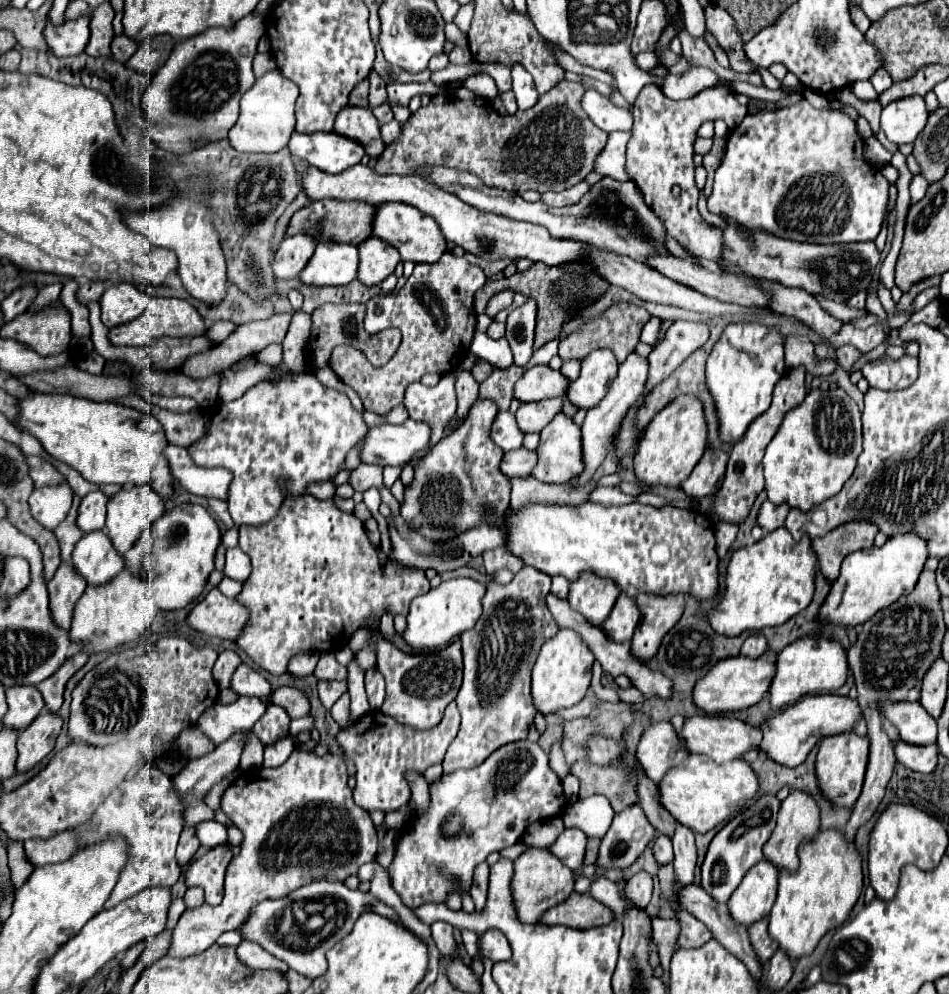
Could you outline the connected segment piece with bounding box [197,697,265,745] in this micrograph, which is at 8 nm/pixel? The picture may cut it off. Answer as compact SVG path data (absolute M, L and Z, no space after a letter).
M239 697L231 705L213 705L199 721L197 729L211 737L215 745L227 741L239 729L251 729L255 721L265 713L265 705L257 697Z

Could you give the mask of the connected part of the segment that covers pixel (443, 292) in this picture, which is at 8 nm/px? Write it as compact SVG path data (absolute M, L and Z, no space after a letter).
M451 249L443 253L443 257L437 263L427 263L427 265L415 265L413 275L407 279L401 291L395 295L379 295L373 297L369 303L366 303L366 313L364 319L364 328L369 334L376 334L389 329L389 327L399 327L403 331L403 341L397 353L391 357L391 361L383 367L373 367L367 357L357 351L355 347L335 347L329 359L329 367L335 371L335 375L349 387L353 387L361 398L367 411L372 411L378 415L386 415L392 408L403 401L405 389L419 381L425 373L449 373L457 365L463 363L463 359L469 355L471 339L475 333L477 325L477 315L473 311L473 295L485 285L487 277L485 273L477 267L467 263L463 257L457 257Z

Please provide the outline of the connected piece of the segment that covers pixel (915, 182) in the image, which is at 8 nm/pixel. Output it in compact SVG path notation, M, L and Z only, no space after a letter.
M913 175L911 179L911 185L909 185L909 191L911 191L911 203L913 201L919 201L923 197L923 193L927 191L927 179L923 175Z

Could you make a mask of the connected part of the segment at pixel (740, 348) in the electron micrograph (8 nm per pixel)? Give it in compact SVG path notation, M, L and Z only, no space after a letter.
M733 323L707 359L707 389L715 401L721 441L739 441L749 425L765 413L775 383L783 377L783 337L759 323Z

